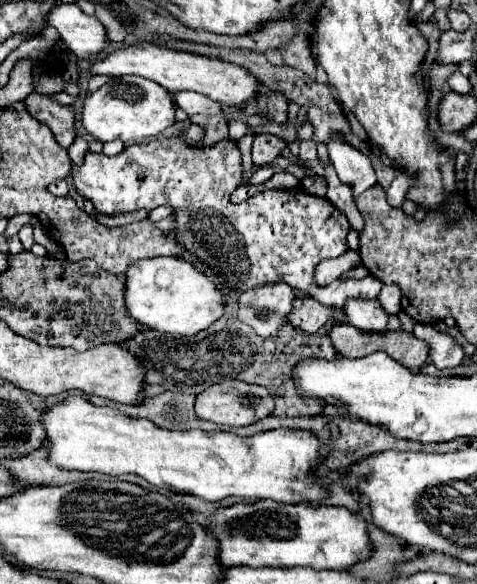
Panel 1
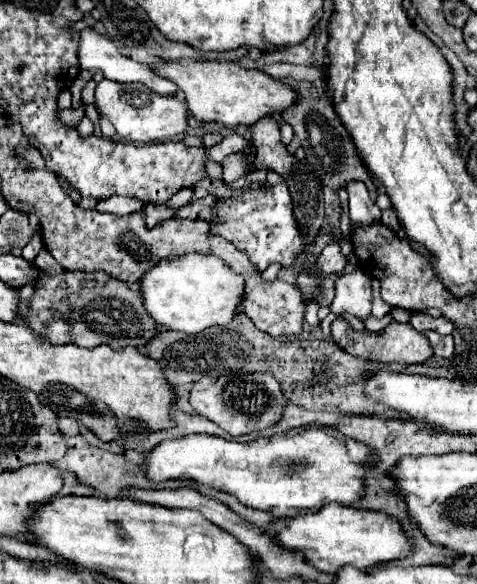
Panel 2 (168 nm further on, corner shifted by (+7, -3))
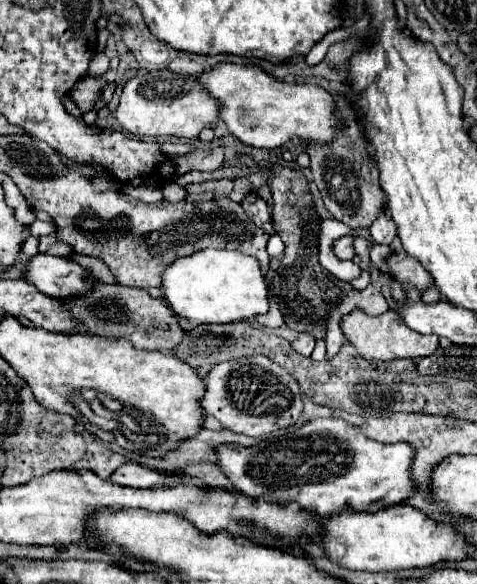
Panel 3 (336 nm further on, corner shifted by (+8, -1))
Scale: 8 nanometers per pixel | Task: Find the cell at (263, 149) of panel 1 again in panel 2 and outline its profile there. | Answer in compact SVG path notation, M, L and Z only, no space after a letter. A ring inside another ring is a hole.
M242 153L228 155L220 165L222 165L222 179L226 183L232 183L236 179L246 177L246 171L250 171L250 163L244 163L244 155Z

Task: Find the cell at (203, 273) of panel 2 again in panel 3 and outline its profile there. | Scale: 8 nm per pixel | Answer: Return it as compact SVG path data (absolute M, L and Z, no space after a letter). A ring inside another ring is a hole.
M203 249L191 257L173 261L167 269L163 269L161 293L175 315L191 325L233 323L267 313L269 309L267 285L259 271L257 259L237 251Z

